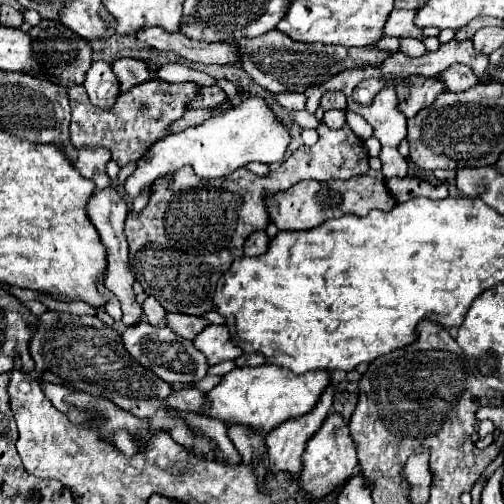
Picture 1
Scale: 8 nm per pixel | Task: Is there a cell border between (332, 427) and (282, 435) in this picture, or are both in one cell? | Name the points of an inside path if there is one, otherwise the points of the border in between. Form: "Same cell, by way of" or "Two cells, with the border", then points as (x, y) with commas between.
Two cells, with the border (298, 479), (302, 472), (302, 457), (306, 450), (307, 442), (313, 437), (313, 434), (316, 434), (321, 429), (323, 422), (332, 412)

